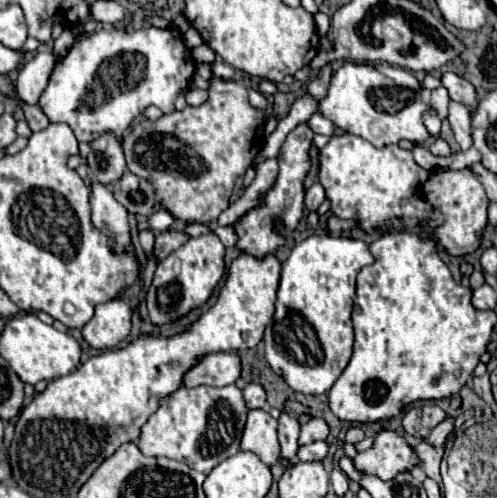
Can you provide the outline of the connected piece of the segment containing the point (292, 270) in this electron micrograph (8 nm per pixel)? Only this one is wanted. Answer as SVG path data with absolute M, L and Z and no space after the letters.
M312 235L298 243L282 263L272 343L266 343L266 359L294 391L304 395L326 393L346 369L354 343L350 313L356 275L372 261L374 257L362 239Z

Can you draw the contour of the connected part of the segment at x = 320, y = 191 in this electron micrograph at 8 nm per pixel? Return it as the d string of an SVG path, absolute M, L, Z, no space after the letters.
M314 183L312 187L306 189L306 201L304 203L306 203L308 211L316 211L324 199L326 199L326 193L324 193L324 187L320 183Z

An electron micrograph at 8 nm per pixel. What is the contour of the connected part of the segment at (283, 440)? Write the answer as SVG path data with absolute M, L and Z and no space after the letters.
M282 413L280 419L278 419L278 423L280 423L280 427L278 427L278 439L280 439L280 447L282 447L280 457L284 461L294 461L294 457L298 451L300 424L296 418L288 413Z

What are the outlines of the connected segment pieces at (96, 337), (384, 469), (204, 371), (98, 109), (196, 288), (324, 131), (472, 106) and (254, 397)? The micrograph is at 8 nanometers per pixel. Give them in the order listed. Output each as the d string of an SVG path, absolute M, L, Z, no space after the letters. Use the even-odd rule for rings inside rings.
M116 297L96 307L94 317L84 325L82 335L94 349L112 349L128 337L130 327L132 307L124 299Z
M382 429L378 435L374 435L372 447L354 457L354 465L368 475L390 481L392 477L396 477L396 473L412 471L414 467L418 467L420 457L402 435L390 429Z
M212 353L206 355L194 369L184 377L184 387L214 385L224 387L234 383L240 377L242 363L236 353Z
M106 25L76 39L68 55L56 63L38 105L52 123L68 123L78 141L90 141L102 131L112 131L122 139L122 133L130 127L134 117L144 113L148 105L172 113L176 97L188 91L194 73L194 59L176 29L144 27L130 33ZM96 95L102 97L102 103L94 101Z
M210 231L196 239L188 239L182 247L174 249L164 261L158 263L146 301L152 323L164 325L186 315L190 309L206 303L222 275L224 275L224 245L218 239L218 235Z
M314 113L314 115L306 121L306 125L308 125L314 133L318 133L318 135L328 135L328 137L334 135L334 125L332 125L326 117L322 117L320 113Z
M444 73L442 75L442 85L448 89L452 101L458 101L458 103L466 105L470 109L470 115L476 113L478 93L476 93L476 89L474 89L474 85L470 81L458 77L456 73Z
M250 383L244 389L244 399L248 409L262 409L266 405L266 391L260 383Z

